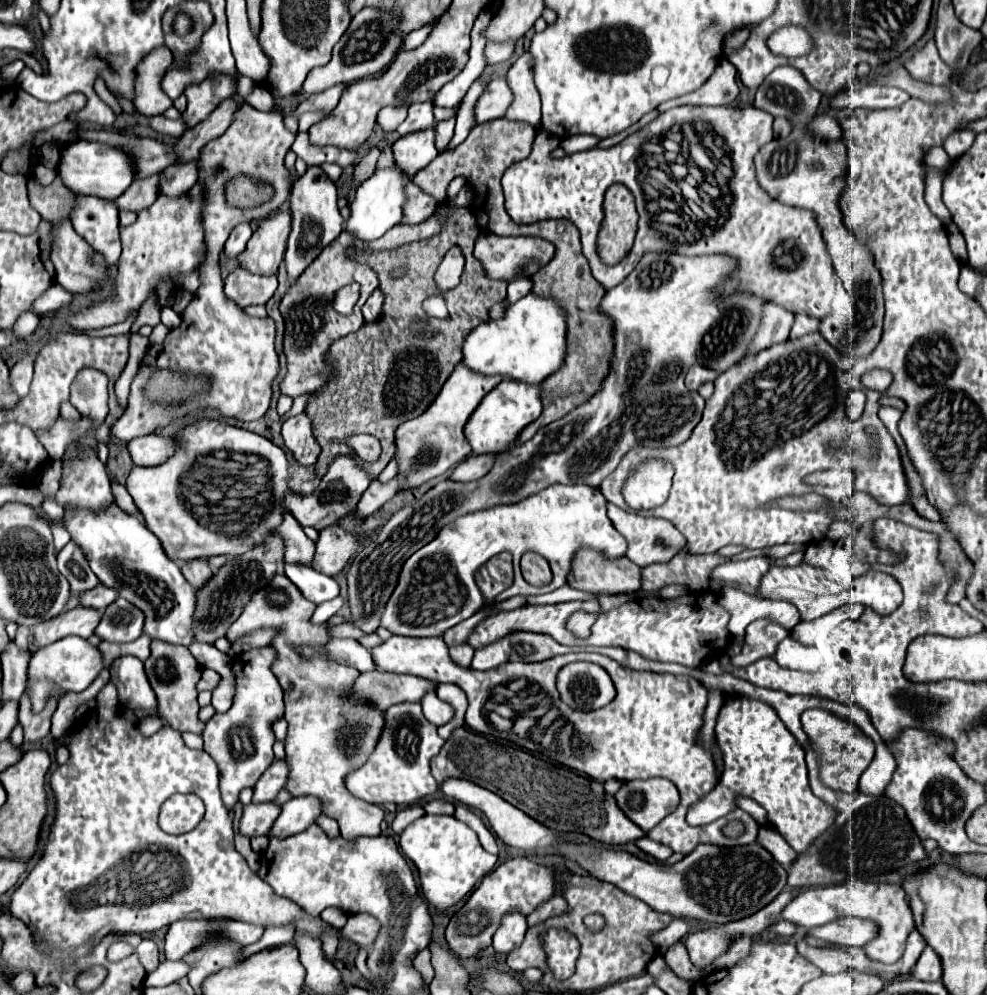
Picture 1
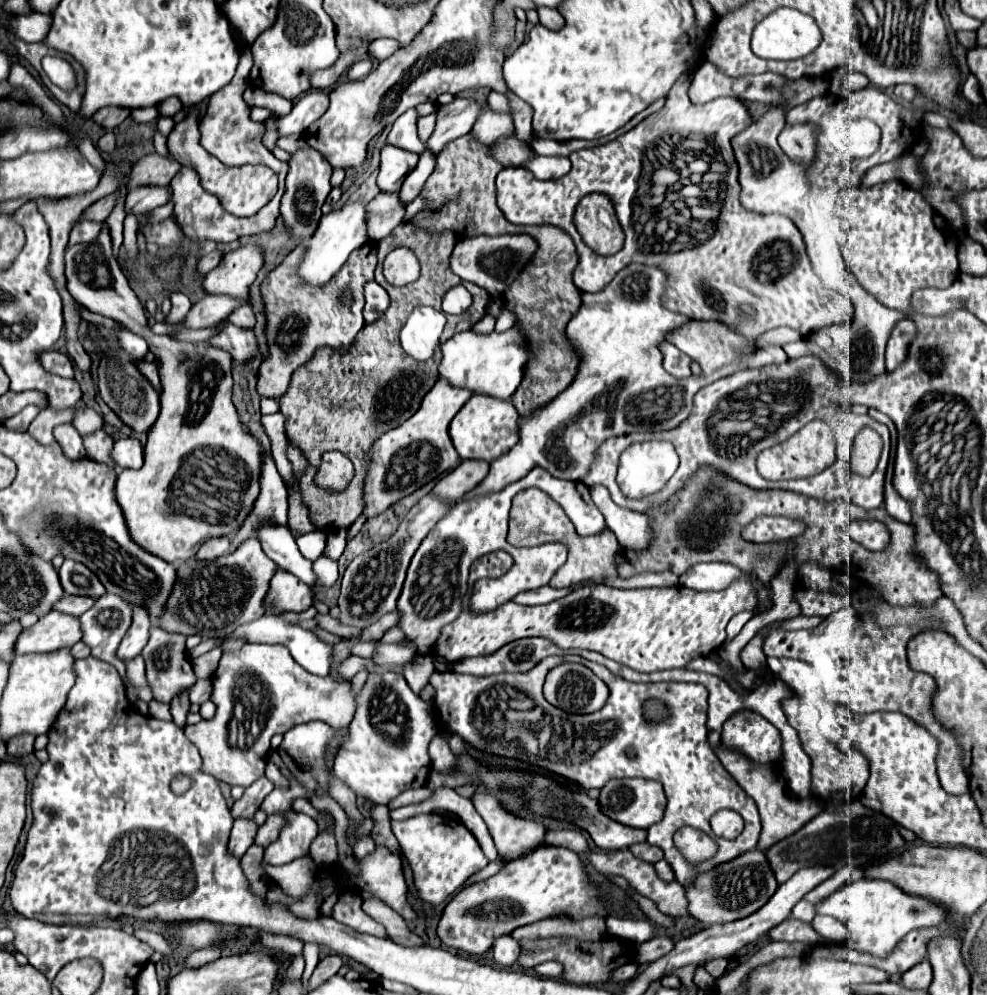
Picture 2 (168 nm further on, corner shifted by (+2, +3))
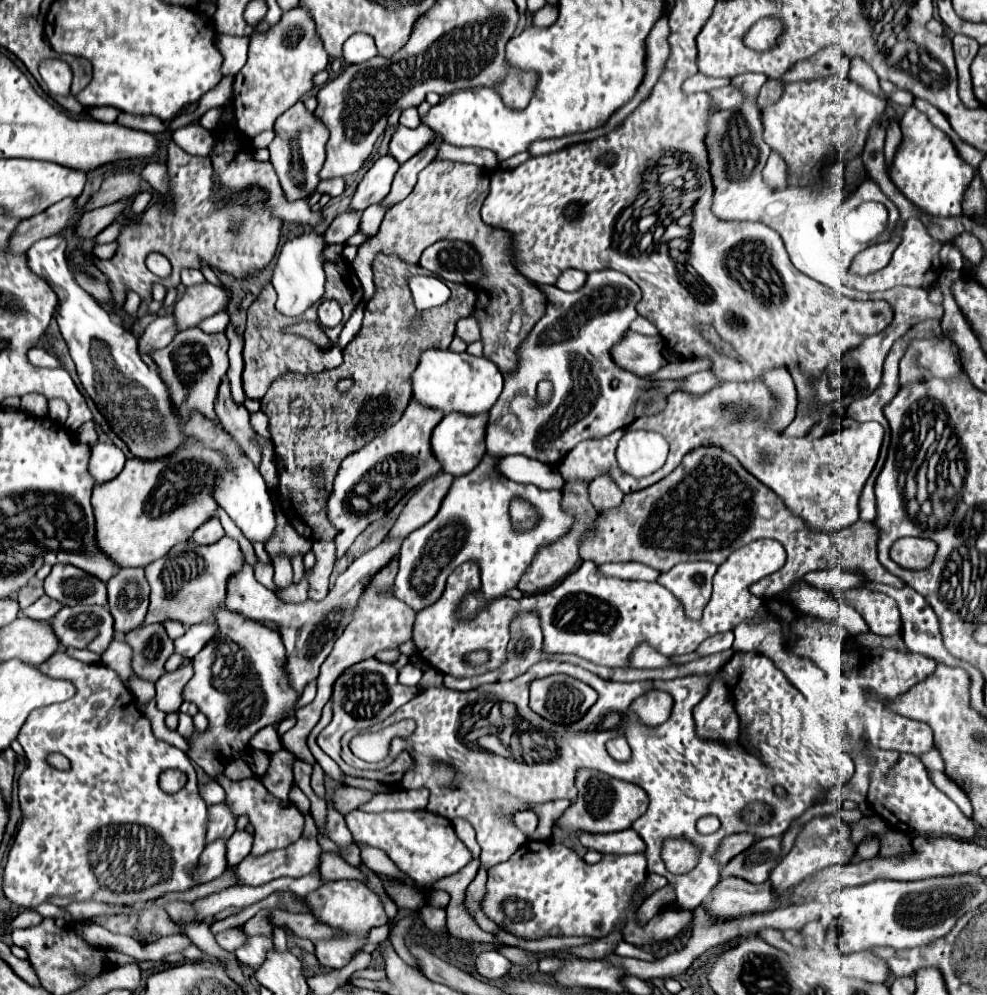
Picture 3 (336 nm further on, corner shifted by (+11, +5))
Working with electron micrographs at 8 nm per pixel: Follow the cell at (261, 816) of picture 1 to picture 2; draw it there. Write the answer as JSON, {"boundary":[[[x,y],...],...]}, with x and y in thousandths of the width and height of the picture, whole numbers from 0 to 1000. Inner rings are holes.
{"boundary":[[[239,823],[231,843],[231,857],[237,857],[237,861],[245,861],[249,853],[257,847],[259,835],[261,829],[257,827],[257,823]]]}

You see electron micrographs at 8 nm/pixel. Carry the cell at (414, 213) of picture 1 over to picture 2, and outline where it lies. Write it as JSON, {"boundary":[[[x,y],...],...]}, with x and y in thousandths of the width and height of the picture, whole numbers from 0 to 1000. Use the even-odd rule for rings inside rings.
{"boundary":[[[383,194],[373,204],[373,240],[383,242],[393,238],[399,228],[407,224],[409,206],[401,194]]]}

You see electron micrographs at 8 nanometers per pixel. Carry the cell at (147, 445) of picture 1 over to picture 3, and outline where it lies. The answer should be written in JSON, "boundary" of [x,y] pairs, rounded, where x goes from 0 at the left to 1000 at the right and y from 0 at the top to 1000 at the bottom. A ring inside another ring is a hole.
{"boundary":[[[98,445],[92,449],[92,463],[90,463],[90,473],[96,479],[98,485],[112,483],[119,479],[127,467],[127,455],[117,449],[114,445]]]}

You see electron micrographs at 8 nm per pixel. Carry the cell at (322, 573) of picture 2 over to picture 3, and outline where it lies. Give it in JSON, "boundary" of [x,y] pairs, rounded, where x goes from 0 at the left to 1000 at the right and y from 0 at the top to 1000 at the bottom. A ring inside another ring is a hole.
{"boundary":[[[315,572],[307,576],[305,584],[299,588],[299,590],[291,590],[287,592],[287,598],[285,602],[291,604],[291,606],[305,606],[305,604],[311,604],[311,594],[313,594],[313,578],[315,578]]]}

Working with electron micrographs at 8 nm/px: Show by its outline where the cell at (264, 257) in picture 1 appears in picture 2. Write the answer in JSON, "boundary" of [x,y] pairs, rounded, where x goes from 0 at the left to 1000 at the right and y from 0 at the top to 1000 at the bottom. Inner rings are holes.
{"boundary":[[[241,248],[227,256],[223,266],[215,270],[205,284],[207,294],[223,294],[247,303],[251,298],[251,288],[257,284],[259,274],[265,268],[265,254],[261,248]]]}

